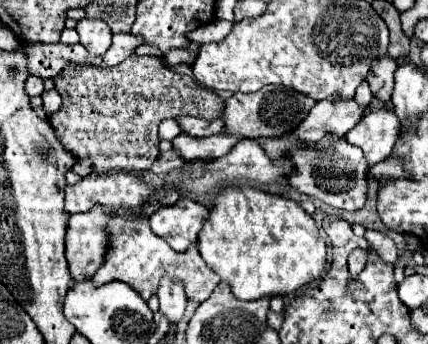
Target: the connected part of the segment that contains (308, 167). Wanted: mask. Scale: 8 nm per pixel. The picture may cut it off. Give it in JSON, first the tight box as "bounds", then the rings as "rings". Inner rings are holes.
{"bounds":[259,133,369,211],"rings":[[[293,133],[279,137],[279,139],[271,139],[271,137],[261,139],[259,137],[259,141],[261,141],[261,145],[265,145],[265,153],[269,153],[269,157],[273,157],[273,159],[289,157],[291,165],[295,165],[295,173],[293,173],[293,177],[287,177],[287,181],[299,193],[305,193],[305,195],[319,199],[337,209],[345,209],[345,211],[363,209],[363,205],[367,201],[369,165],[365,161],[361,149],[357,149],[355,145],[349,145],[343,137],[325,135],[321,139],[321,143],[317,143],[317,145],[305,145]]]}

